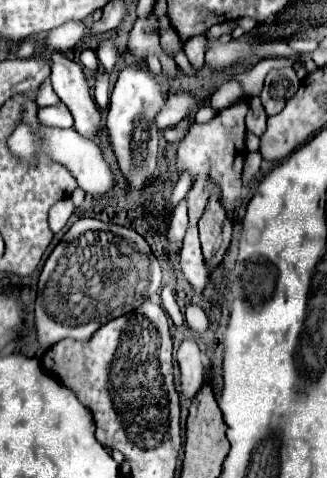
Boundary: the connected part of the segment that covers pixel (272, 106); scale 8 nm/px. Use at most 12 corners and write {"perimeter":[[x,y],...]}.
{"perimeter":[[293,68],[271,70],[261,90],[269,116],[279,114],[301,80]]}

